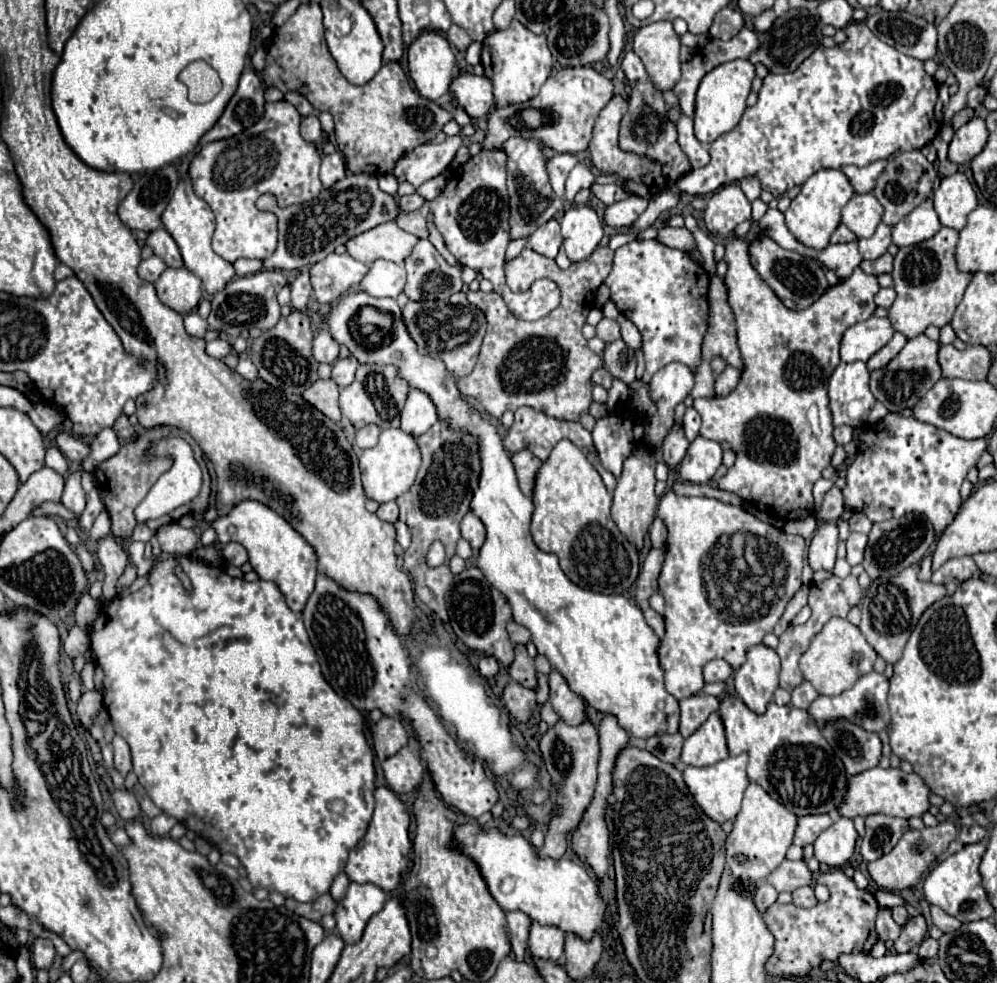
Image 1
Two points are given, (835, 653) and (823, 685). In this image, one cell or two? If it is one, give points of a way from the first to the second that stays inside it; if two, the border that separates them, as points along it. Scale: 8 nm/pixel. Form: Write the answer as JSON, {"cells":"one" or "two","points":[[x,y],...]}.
{"cells":"one","points":[[825,670]]}

